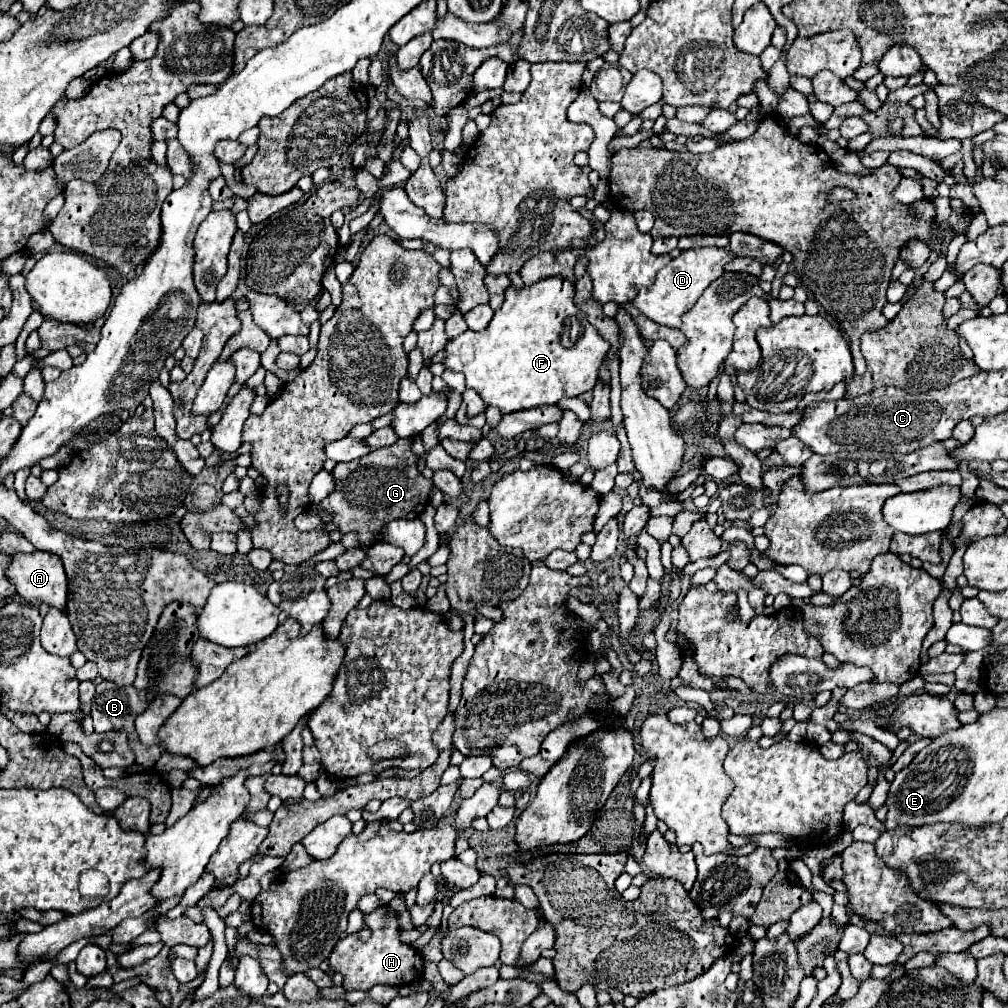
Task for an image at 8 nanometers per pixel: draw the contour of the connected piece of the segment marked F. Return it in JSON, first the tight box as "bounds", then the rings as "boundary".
{"bounds":[444,277,610,415],"boundary":[[[562,277],[542,279],[522,289],[508,287],[502,309],[498,309],[484,331],[464,331],[446,343],[444,367],[464,373],[466,383],[486,405],[498,407],[504,415],[540,405],[554,405],[564,397],[578,397],[590,391],[598,379],[598,369],[610,351],[610,343],[590,325],[586,315],[574,305],[574,285]]]}

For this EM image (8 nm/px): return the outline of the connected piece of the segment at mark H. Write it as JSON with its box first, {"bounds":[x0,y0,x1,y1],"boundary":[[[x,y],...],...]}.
{"bounds":[330,907,424,991],"boundary":[[[376,907],[374,911],[364,915],[364,927],[372,929],[372,937],[362,941],[358,933],[346,935],[330,953],[330,967],[344,975],[346,991],[368,991],[374,985],[412,985],[414,979],[418,981],[424,971],[424,961],[420,951],[400,941],[400,925],[398,913],[390,907]]]}

